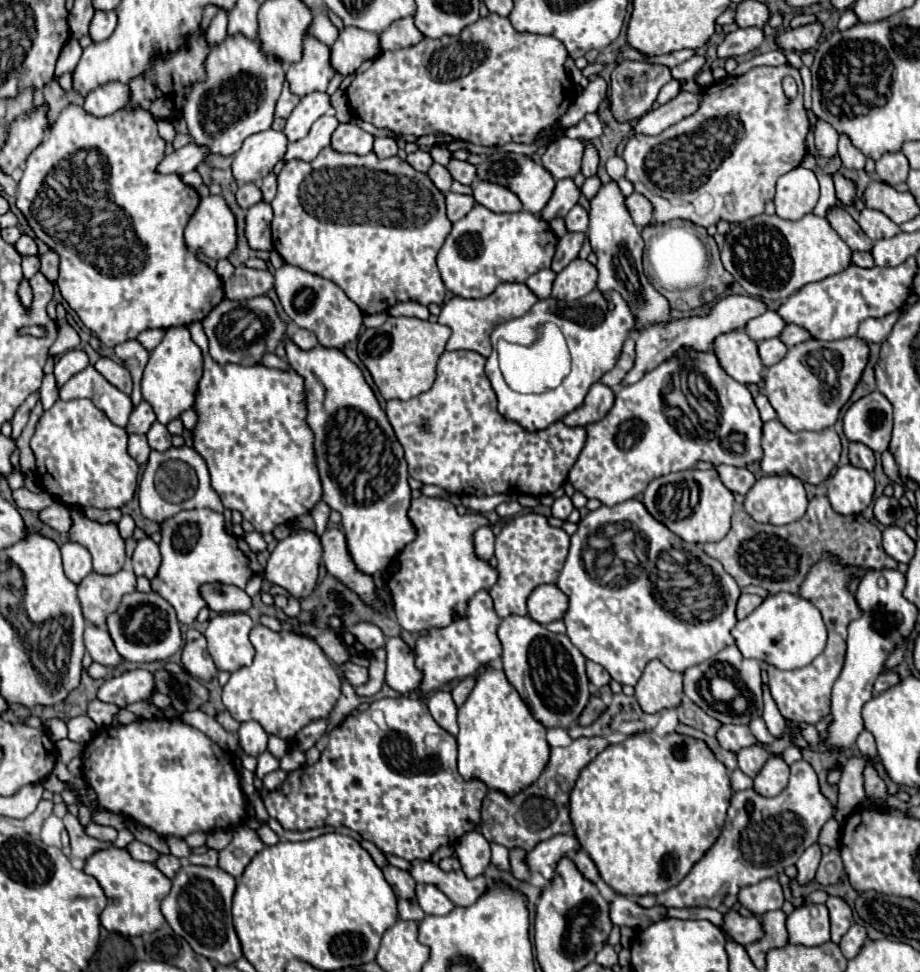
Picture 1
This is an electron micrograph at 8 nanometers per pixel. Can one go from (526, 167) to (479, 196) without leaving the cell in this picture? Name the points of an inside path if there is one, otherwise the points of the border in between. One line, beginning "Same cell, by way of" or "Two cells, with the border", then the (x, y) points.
Two cells, with the border (476, 180), (491, 182), (508, 188), (508, 190), (511, 190), (512, 192), (514, 192), (516, 196), (518, 196), (520, 202), (522, 202), (523, 209)

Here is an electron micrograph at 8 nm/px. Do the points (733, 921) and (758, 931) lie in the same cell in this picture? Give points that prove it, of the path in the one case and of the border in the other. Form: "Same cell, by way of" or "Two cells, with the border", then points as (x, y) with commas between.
Same cell, by way of (746, 929)

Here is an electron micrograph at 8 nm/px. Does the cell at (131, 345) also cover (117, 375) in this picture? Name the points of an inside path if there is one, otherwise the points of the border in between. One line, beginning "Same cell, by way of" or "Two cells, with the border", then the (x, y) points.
Two cells, with the border (119, 361), (123, 363), (123, 365), (127, 367), (127, 369), (131, 372), (131, 377), (133, 380), (133, 391), (131, 395)

